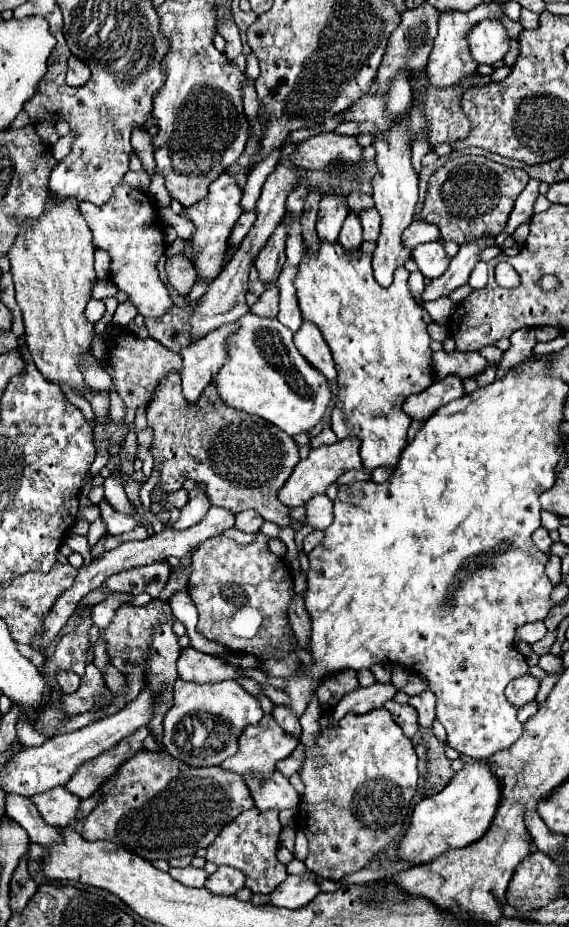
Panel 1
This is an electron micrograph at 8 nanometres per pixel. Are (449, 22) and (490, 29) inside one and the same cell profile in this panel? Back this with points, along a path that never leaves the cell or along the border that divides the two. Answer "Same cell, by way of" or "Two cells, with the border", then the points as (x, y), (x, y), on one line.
Two cells, with the border (479, 64), (471, 56), (467, 40), (468, 35), (478, 23), (486, 19), (499, 18)

